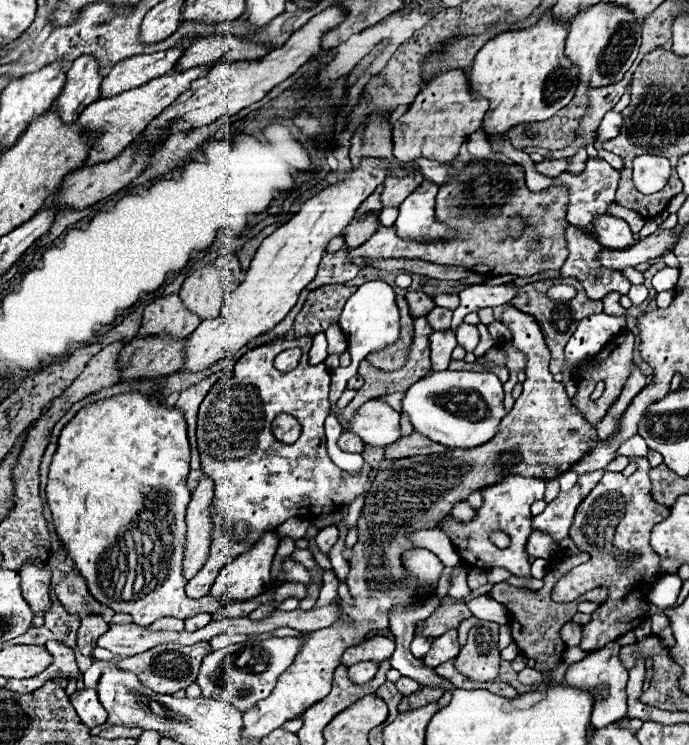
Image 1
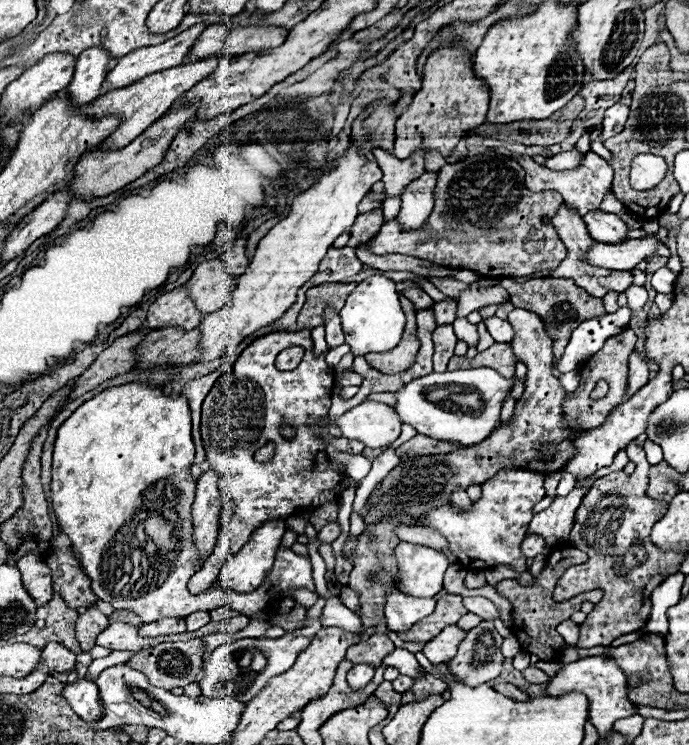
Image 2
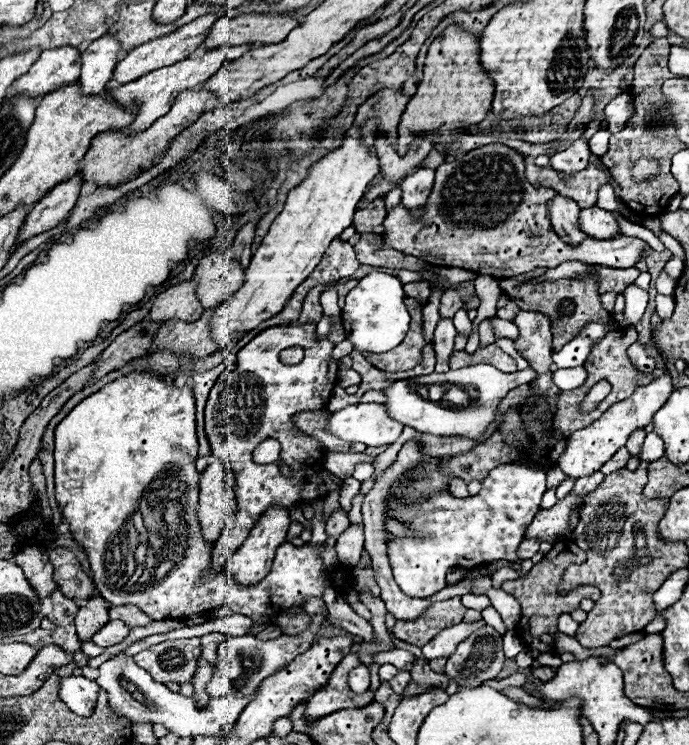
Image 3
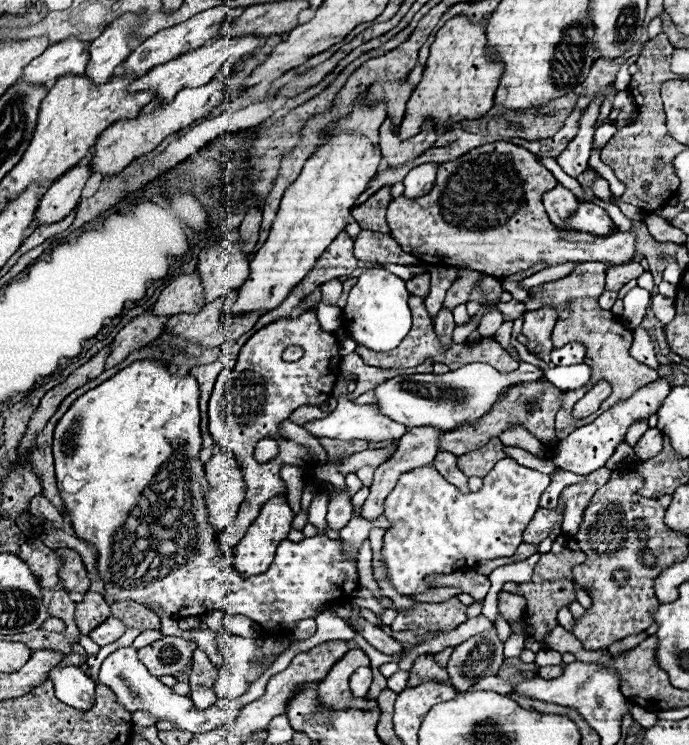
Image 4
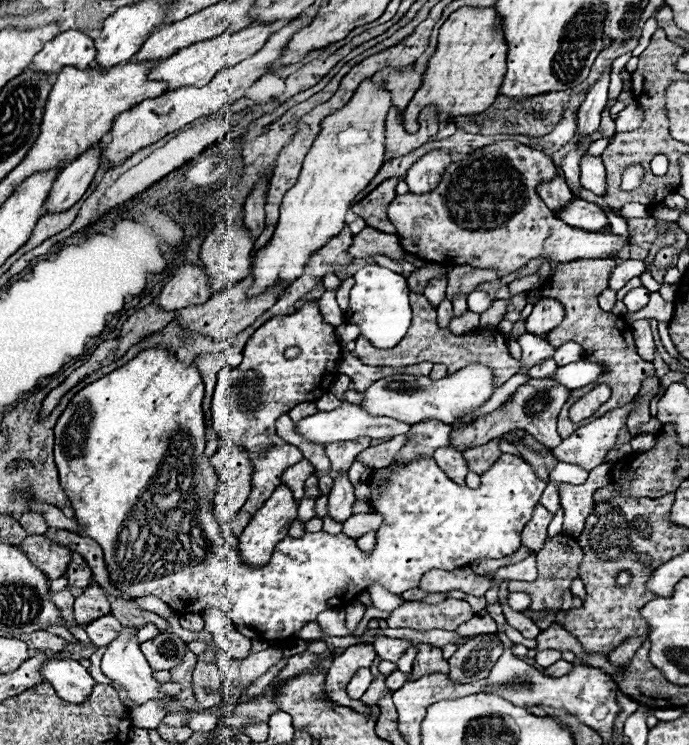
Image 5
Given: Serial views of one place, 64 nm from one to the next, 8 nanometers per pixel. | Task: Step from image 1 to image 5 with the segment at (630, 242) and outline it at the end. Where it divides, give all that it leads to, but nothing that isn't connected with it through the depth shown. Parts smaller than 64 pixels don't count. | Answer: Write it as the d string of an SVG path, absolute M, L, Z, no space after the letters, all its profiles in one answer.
M572 200L564 210L560 210L558 216L568 226L588 232L602 232L608 226L606 212L600 206L586 200Z

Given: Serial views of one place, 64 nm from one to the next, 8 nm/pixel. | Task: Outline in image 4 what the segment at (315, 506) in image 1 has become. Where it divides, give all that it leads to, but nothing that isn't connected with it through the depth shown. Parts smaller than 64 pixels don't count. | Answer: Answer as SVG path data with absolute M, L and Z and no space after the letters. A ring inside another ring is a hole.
M304 312L296 320L278 320L274 324L268 324L266 328L258 330L240 350L238 362L230 372L230 378L224 386L222 400L220 402L208 402L208 430L214 440L216 450L224 450L232 454L238 460L238 466L242 470L244 478L244 500L240 504L240 512L236 520L220 534L218 538L218 552L222 556L230 556L238 542L244 538L248 526L258 518L262 506L272 496L284 496L288 494L286 484L280 478L280 466L292 464L304 468L304 490L314 484L314 488L322 490L322 484L314 480L314 458L310 456L308 448L286 440L280 436L280 424L290 418L290 414L300 406L320 406L326 402L332 394L332 388L338 380L338 368L334 368L340 362L338 356L338 342L334 334L322 332L316 312ZM288 346L300 346L304 350L302 360L296 362L284 362L280 354ZM262 438L274 438L280 446L280 454L260 464L254 460L254 448L256 442Z

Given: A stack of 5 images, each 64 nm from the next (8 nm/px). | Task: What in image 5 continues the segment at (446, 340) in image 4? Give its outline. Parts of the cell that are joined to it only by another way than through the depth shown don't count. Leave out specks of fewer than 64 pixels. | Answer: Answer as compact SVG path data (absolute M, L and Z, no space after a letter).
M444 300L440 306L438 306L438 324L440 328L448 328L450 326L450 320L452 320L452 302L450 300Z

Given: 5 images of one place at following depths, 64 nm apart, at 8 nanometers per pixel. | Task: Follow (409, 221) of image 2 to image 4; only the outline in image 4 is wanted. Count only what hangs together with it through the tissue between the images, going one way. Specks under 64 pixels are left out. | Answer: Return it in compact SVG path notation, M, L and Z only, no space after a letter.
M422 164L416 166L408 172L404 178L404 196L406 198L420 198L430 192L434 186L434 176L436 176L438 164Z

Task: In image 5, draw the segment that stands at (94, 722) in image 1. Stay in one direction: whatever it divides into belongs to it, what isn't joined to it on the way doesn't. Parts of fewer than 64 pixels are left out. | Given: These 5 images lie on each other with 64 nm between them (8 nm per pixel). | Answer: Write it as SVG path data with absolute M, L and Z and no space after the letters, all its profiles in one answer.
M52 658L42 666L42 676L50 682L62 700L70 704L84 704L94 688L94 680L76 660Z

